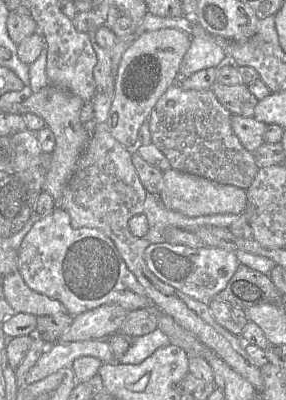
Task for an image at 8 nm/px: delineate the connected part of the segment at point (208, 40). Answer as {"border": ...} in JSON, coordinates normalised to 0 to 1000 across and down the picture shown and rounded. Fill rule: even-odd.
{"border":[[[668,90],[664,120],[629,163],[626,200],[706,173],[769,168],[787,150],[790,135],[748,90]]]}

